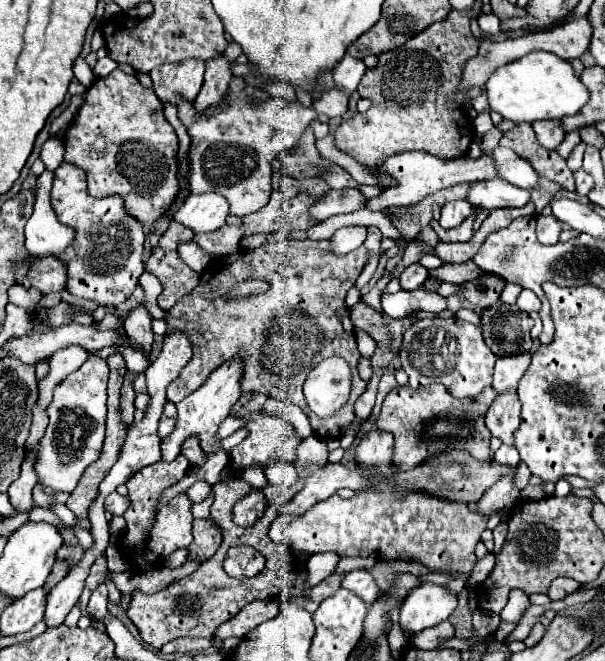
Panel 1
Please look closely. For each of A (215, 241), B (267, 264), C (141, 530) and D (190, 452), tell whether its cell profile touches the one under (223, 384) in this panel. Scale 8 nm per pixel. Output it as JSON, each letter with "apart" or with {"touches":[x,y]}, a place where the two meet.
{"A":"apart","B":{"touches":[214,370]},"C":{"touches":[172,460]},"D":{"touches":[199,443]}}

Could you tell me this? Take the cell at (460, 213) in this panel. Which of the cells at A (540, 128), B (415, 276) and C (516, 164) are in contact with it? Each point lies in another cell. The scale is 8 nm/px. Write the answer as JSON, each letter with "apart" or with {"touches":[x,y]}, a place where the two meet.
{"A":"apart","B":"apart","C":"apart"}

